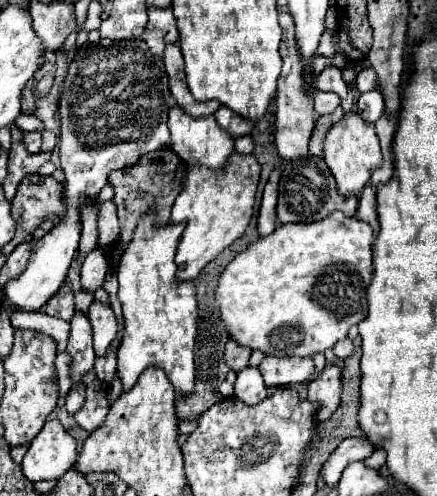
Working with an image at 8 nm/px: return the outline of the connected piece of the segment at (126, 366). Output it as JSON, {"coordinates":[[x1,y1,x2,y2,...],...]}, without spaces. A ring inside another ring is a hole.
{"coordinates":[[148,214,138,222,136,232,132,236,130,246,124,250,118,266,118,300,122,304,124,314,124,336,118,348,118,378,122,380,122,392,128,392,138,376,154,366,162,368,174,386,184,394,192,394,194,390,194,344,198,332,198,308,196,308,196,288,192,282,176,282,176,264,174,252,178,238,182,236,184,224,168,224,164,228,154,228,154,214]]}

